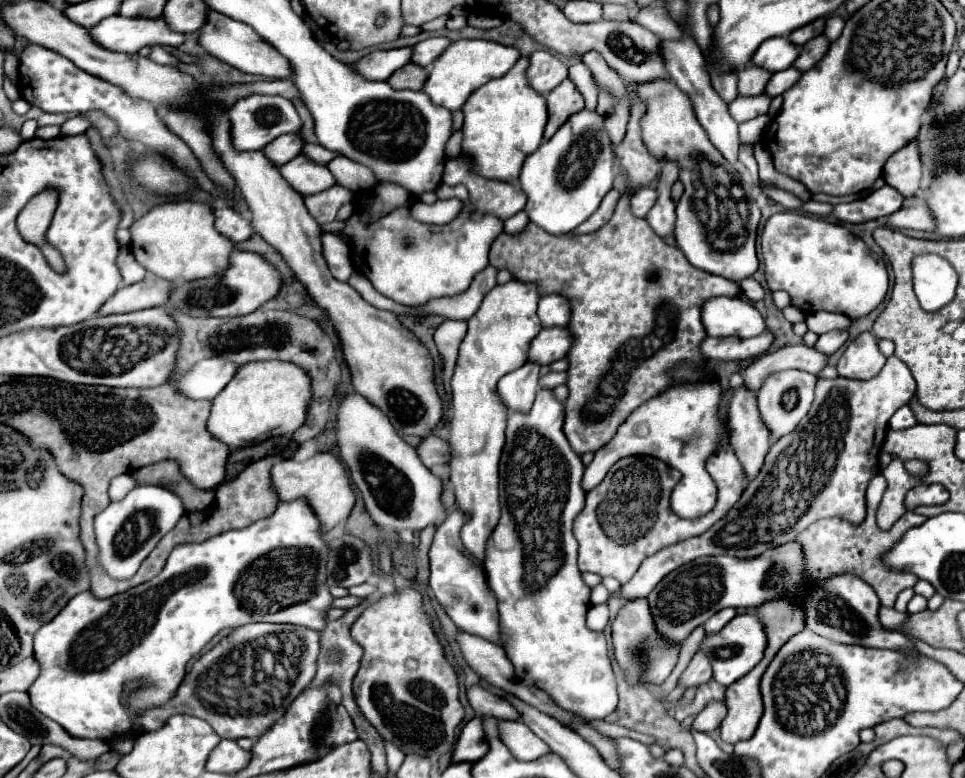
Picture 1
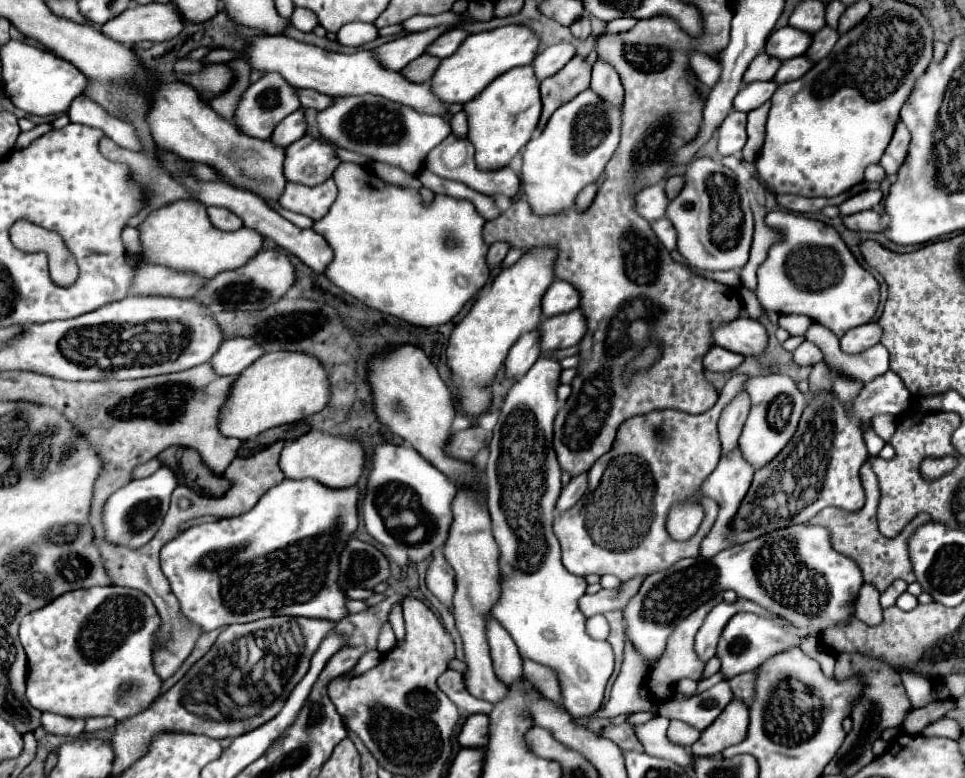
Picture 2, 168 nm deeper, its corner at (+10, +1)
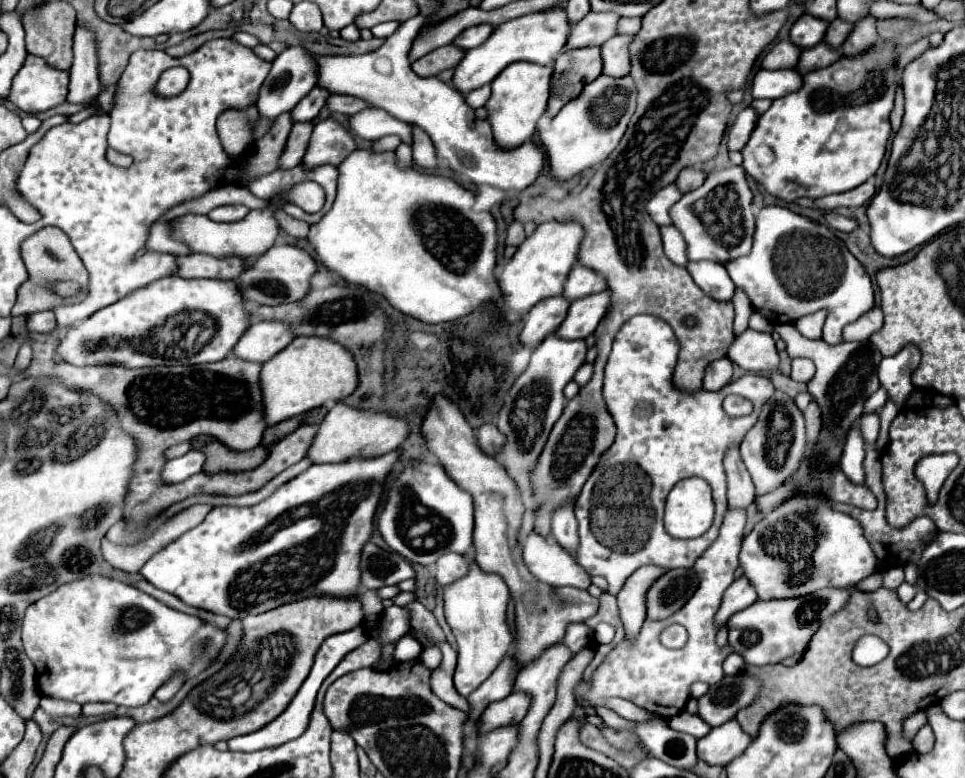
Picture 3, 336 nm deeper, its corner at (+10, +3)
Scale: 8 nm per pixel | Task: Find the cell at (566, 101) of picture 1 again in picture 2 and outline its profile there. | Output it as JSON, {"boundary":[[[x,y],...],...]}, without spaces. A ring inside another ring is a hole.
{"boundary":[[[585,57],[571,59],[561,71],[541,81],[541,99],[543,99],[543,113],[537,125],[537,131],[543,131],[549,117],[559,109],[563,103],[571,101],[591,83],[591,65]]]}

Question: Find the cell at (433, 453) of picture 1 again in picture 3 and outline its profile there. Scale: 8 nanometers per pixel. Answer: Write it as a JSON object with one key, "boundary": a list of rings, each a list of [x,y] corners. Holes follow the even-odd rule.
{"boundary":[[[481,425],[477,429],[477,443],[483,453],[493,457],[497,453],[499,445],[503,445],[503,435],[497,431],[495,425]]]}

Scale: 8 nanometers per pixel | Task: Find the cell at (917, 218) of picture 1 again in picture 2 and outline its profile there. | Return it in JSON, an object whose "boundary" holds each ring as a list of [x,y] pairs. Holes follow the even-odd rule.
{"boundary":[[[861,211],[855,215],[847,215],[843,217],[843,225],[851,231],[879,231],[881,223],[881,215],[875,211]]]}

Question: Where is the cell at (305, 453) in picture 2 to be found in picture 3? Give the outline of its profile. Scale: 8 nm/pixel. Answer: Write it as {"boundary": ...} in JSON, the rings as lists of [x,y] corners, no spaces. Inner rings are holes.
{"boundary":[[[335,403],[331,411],[325,415],[323,423],[319,425],[305,457],[311,463],[343,463],[349,461],[351,457],[373,459],[395,451],[405,441],[407,433],[409,427],[401,419],[391,417],[389,413],[367,413],[347,407],[343,403]]]}

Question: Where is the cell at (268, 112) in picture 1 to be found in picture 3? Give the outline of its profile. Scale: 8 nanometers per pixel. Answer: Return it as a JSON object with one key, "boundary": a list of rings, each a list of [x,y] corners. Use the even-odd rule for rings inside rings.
{"boundary":[[[287,47],[281,55],[277,55],[269,75],[265,77],[265,81],[259,89],[257,103],[255,103],[257,111],[259,111],[261,117],[273,121],[281,113],[291,111],[295,107],[295,103],[299,103],[313,87],[315,87],[315,61],[313,61],[313,55],[307,53],[305,49]]]}

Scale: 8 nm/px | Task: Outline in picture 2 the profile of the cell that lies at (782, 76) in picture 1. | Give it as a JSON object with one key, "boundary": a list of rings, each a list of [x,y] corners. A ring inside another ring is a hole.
{"boundary":[[[805,55],[787,59],[787,61],[783,61],[783,65],[781,65],[781,69],[779,69],[779,73],[775,75],[773,81],[777,81],[777,83],[789,83],[789,81],[793,81],[793,79],[803,77],[805,71],[811,69],[811,67],[813,67],[813,63],[811,63]]]}

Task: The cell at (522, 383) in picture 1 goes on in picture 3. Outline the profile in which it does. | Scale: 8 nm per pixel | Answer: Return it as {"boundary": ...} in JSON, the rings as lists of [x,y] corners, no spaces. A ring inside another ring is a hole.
{"boundary":[[[549,297],[535,305],[523,325],[523,331],[519,335],[521,345],[525,347],[537,347],[547,335],[551,335],[567,315],[567,299],[563,297]]]}

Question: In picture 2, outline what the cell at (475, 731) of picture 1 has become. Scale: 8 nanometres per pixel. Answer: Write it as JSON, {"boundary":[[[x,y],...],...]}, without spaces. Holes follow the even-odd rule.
{"boundary":[[[483,713],[471,715],[459,733],[459,743],[461,743],[461,747],[487,747],[489,715],[483,715]]]}

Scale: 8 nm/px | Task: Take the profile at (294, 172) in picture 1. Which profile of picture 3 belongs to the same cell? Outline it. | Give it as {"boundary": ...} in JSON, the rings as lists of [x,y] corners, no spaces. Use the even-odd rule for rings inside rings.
{"boundary":[[[325,119],[313,127],[301,165],[305,169],[317,169],[327,163],[337,167],[355,149],[357,147],[355,147],[353,135],[345,127],[341,127],[337,121]]]}

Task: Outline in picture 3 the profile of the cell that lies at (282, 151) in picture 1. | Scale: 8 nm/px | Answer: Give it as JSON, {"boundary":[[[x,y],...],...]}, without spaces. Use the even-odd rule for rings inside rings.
{"boundary":[[[313,87],[307,97],[303,97],[295,109],[291,109],[291,119],[293,123],[303,123],[303,121],[311,121],[319,115],[319,111],[323,109],[323,101],[325,97],[329,97],[327,91],[319,89],[319,87]]]}

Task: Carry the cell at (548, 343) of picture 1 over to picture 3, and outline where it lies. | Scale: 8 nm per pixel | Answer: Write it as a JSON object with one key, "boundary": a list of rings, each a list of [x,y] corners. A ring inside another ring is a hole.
{"boundary":[[[609,291],[589,295],[585,299],[575,299],[569,305],[567,317],[559,325],[555,335],[561,339],[569,339],[569,341],[589,337],[595,331],[601,317],[605,315],[607,305],[609,305]]]}

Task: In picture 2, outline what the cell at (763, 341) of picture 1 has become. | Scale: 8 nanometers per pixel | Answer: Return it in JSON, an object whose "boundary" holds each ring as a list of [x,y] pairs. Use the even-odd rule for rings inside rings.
{"boundary":[[[711,347],[709,353],[703,357],[703,367],[707,371],[713,371],[713,373],[729,373],[733,371],[735,367],[739,367],[743,363],[741,355],[737,353],[731,353],[727,349],[721,349],[721,347]]]}

